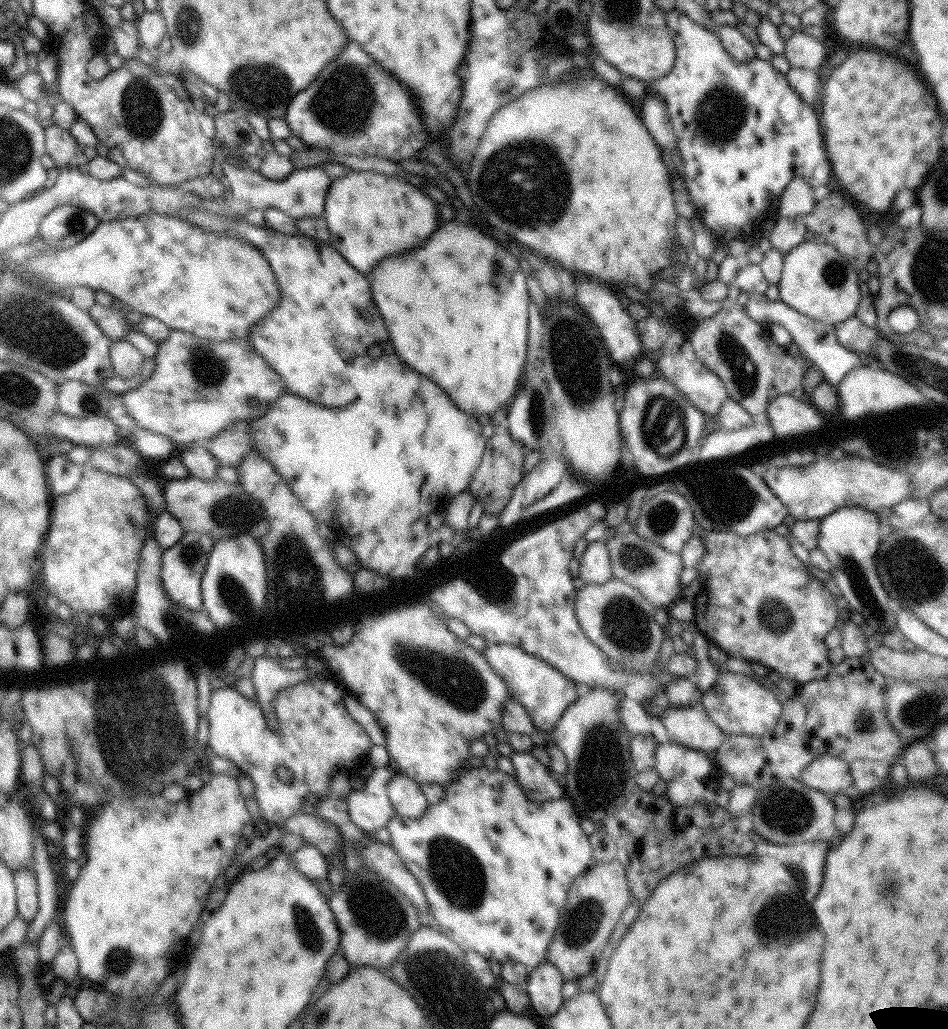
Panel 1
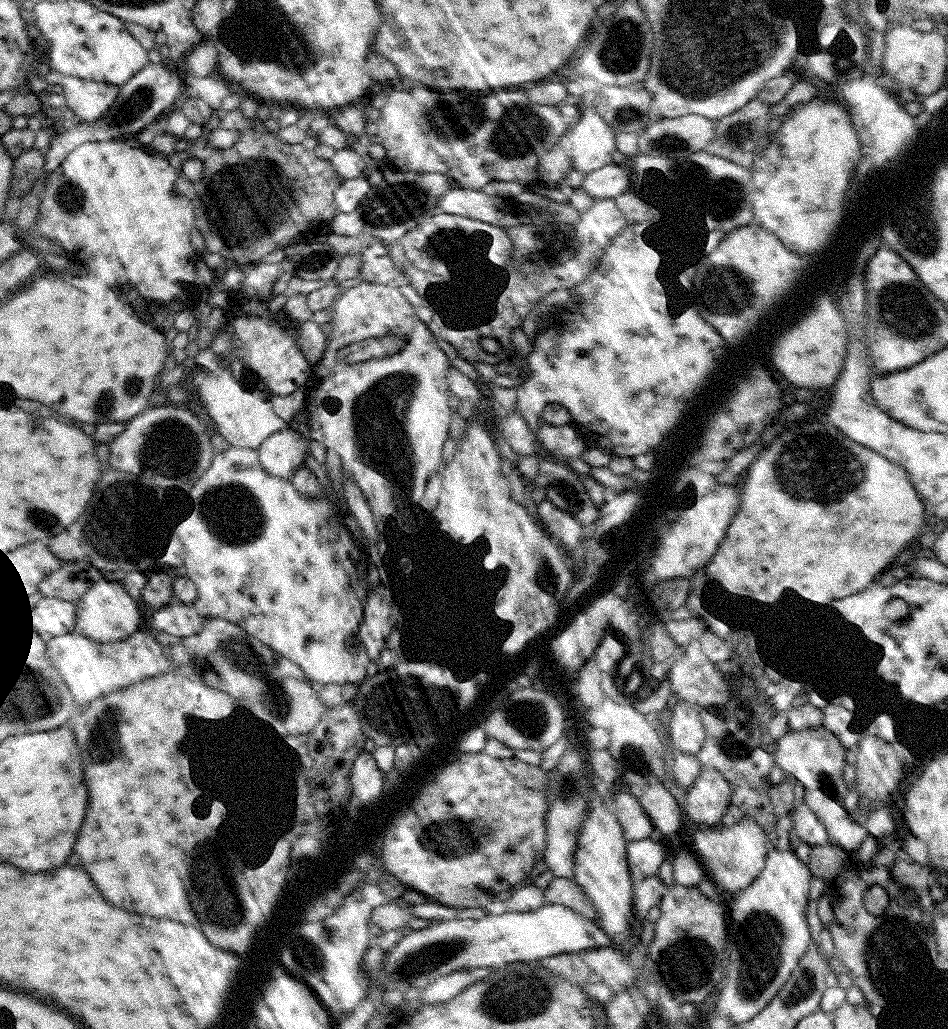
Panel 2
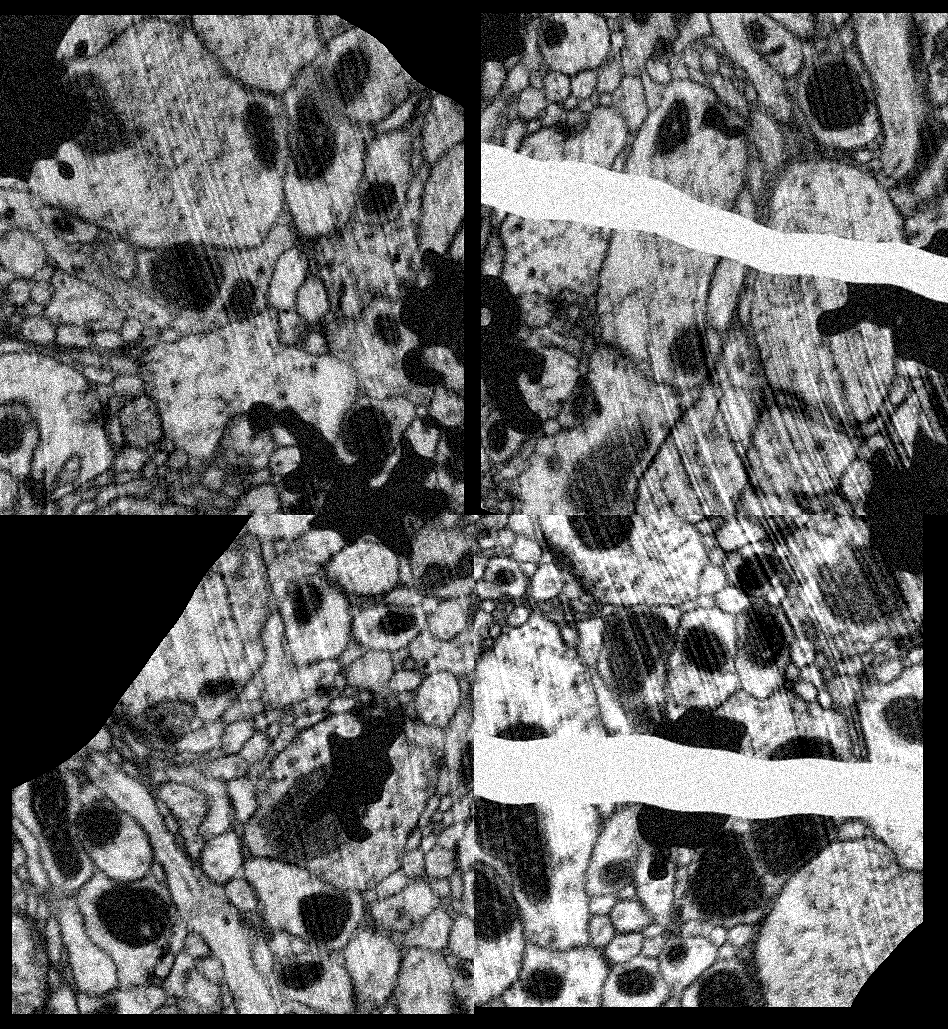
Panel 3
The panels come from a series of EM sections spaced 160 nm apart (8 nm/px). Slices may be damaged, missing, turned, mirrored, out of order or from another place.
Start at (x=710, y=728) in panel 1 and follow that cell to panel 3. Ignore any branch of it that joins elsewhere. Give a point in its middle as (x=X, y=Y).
(x=21, y=252)

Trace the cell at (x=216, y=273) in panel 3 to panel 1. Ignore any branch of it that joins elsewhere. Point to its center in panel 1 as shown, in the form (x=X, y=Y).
(x=597, y=900)

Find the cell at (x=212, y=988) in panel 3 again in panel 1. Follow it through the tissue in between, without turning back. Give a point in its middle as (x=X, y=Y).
(x=791, y=422)

